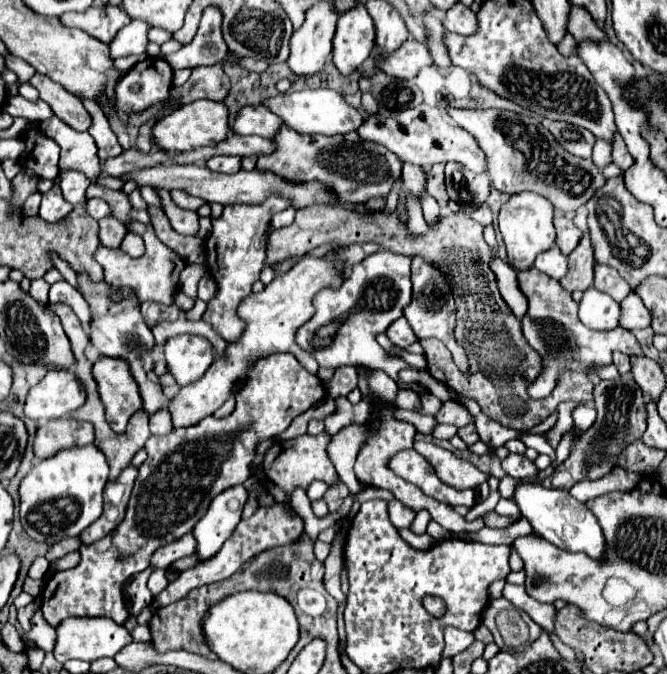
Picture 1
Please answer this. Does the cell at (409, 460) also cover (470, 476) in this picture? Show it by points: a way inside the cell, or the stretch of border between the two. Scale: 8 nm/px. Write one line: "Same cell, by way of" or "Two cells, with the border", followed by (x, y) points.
Two cells, with the border (413, 448), (422, 457), (425, 457), (426, 461), (430, 462), (442, 483), (454, 487), (454, 489), (473, 489), (476, 491)

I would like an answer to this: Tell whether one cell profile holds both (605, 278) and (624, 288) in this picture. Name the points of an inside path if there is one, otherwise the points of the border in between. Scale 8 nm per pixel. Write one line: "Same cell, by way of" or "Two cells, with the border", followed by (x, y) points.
Same cell, by way of (616, 279)

